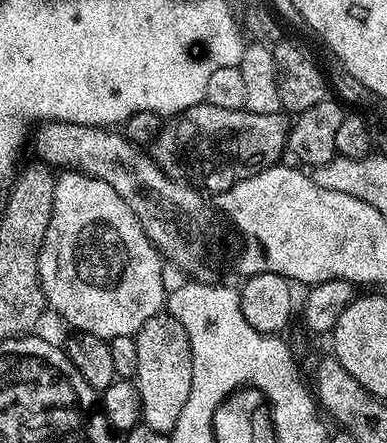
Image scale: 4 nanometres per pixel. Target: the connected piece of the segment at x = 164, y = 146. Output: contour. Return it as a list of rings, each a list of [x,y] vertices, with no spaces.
[[[204,102],[172,115],[162,125],[160,135],[151,143],[149,152],[169,178],[218,194],[239,180],[250,178],[278,163],[288,147],[290,125],[290,117],[281,110],[251,113],[247,109],[225,109]]]

